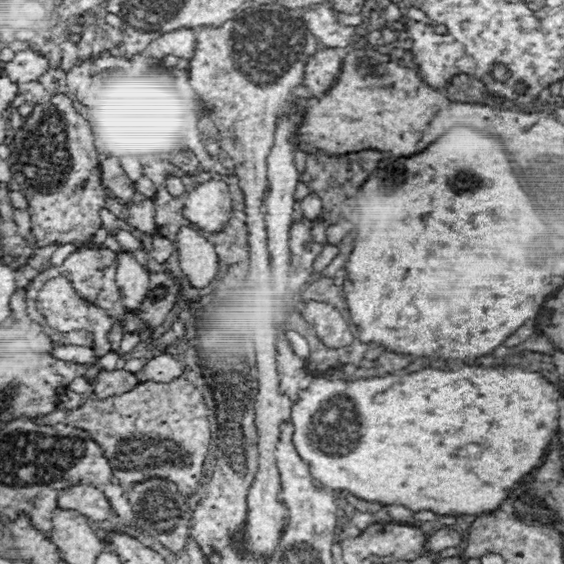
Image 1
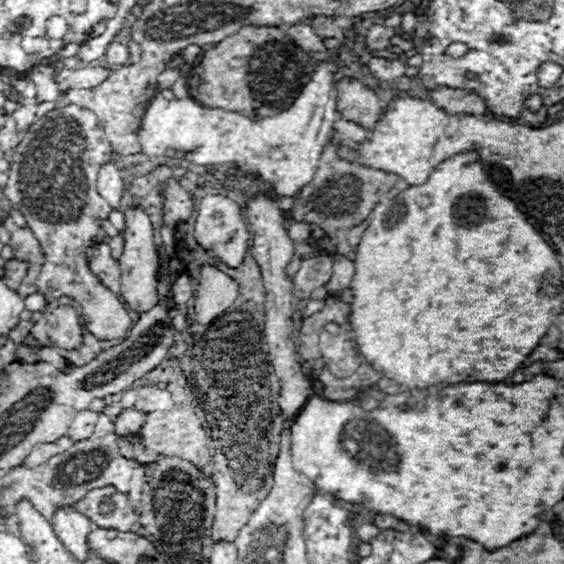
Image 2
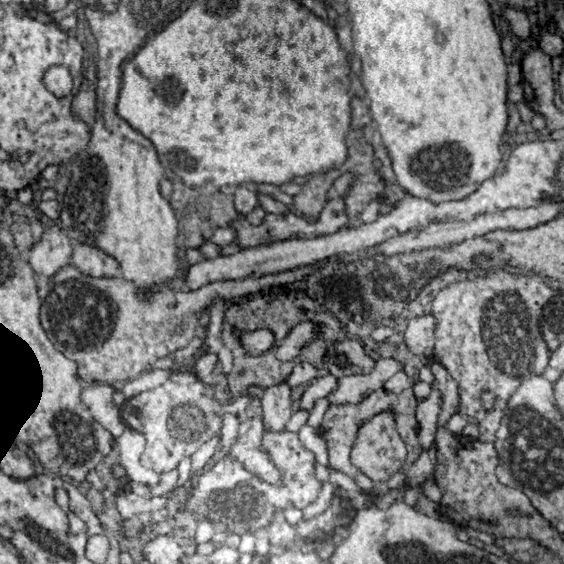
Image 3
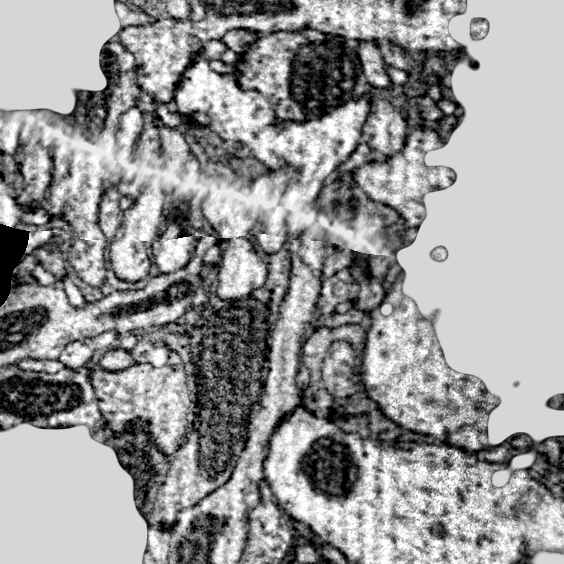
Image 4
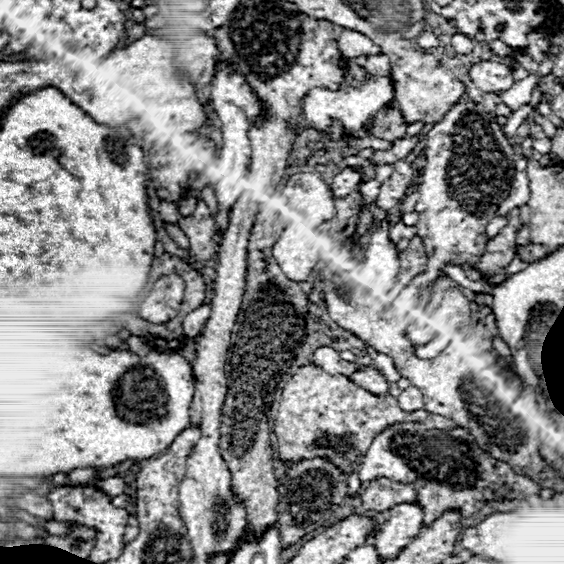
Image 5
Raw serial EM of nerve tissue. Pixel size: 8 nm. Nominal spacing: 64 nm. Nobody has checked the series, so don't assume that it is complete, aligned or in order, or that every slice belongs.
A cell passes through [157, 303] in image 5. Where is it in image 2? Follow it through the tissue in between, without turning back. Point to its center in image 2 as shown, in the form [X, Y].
[336, 349]

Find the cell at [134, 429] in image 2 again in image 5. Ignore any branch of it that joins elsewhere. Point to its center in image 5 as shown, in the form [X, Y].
[370, 379]

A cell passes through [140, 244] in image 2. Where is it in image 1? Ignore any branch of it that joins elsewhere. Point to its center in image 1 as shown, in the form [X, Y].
[134, 279]

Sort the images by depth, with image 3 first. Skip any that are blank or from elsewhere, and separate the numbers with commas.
3, 1, 5, 4, 2

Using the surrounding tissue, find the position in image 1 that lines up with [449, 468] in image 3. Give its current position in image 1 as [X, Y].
[36, 369]

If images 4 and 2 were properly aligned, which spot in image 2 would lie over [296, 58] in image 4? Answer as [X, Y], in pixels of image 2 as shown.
[245, 63]

